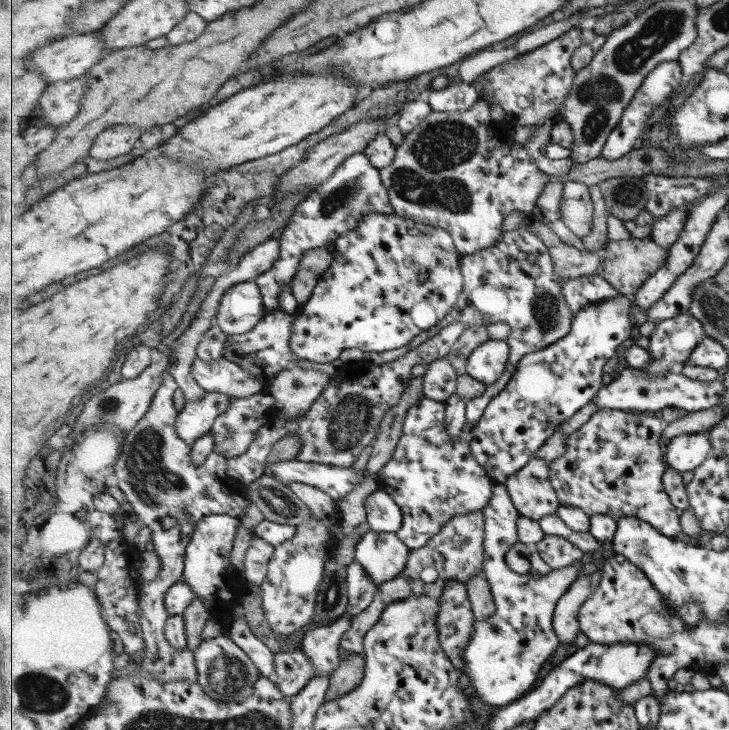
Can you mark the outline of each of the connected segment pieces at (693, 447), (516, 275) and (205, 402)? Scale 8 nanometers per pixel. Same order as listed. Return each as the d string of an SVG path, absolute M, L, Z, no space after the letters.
M704 432L681 435L671 439L666 447L666 459L679 472L695 470L712 454L711 436Z
M525 227L505 231L502 238L492 247L473 254L464 254L461 270L465 280L464 292L457 300L456 308L437 327L422 332L412 343L399 350L383 353L367 352L365 358L373 365L384 365L407 355L411 350L419 348L429 339L437 337L440 331L447 330L451 324L463 323L467 327L487 327L495 324L507 324L512 329L508 344L511 356L503 376L497 383L487 385L481 396L467 403L467 425L475 427L489 408L489 403L505 390L509 381L518 371L520 361L533 352L543 350L562 340L572 329L575 315L569 302L563 295L564 279L553 273L553 264L549 256L549 248L539 236Z
M208 391L207 396L187 402L176 420L180 438L193 445L212 430L216 418L229 408L230 400L234 398L230 394Z

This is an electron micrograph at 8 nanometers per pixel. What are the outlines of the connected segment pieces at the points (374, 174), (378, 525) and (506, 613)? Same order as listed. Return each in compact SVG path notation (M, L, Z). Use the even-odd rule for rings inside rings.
M363 152L350 156L336 170L331 179L319 187L295 209L290 222L280 230L281 254L271 270L255 279L263 299L266 313L281 311L281 287L292 289L293 280L299 272L304 256L315 248L330 248L340 237L359 226L368 215L375 212L391 214L394 212L388 188L380 175L380 169Z
M377 489L366 500L368 523L375 532L396 533L402 527L404 512L397 501L383 489Z
M496 483L491 502L482 510L485 517L484 572L498 607L493 616L476 621L474 635L464 648L466 668L463 670L475 690L472 695L498 708L509 706L523 697L525 690L533 689L541 668L562 643L556 633L553 615L561 596L577 580L584 562L578 561L558 573L545 576L513 572L509 568L508 554L520 542L519 520L522 514L513 504L506 487Z

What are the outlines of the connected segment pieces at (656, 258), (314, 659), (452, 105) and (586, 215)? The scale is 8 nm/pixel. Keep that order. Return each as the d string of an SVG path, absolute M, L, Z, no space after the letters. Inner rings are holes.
M647 239L610 240L602 253L602 270L599 274L608 278L609 283L617 289L620 295L635 296L646 281L668 262L669 248Z
M345 612L329 625L317 626L305 633L301 648L316 668L316 676L333 674L341 664L341 641L352 627L352 620Z
M471 84L447 85L443 89L433 90L428 98L435 112L465 112L481 99L481 94L476 86Z
M573 180L564 182L561 210L565 224L577 236L583 238L591 234L595 214L591 186Z

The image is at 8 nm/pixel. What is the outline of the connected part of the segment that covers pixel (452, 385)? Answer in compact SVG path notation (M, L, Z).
M447 358L426 365L424 396L437 402L447 402L458 387L458 374Z

